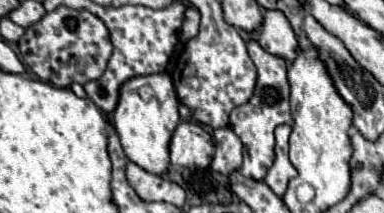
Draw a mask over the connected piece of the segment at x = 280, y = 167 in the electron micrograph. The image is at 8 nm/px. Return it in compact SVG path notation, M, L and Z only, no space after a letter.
M280 124L274 130L274 136L276 136L274 152L276 152L276 156L274 156L274 164L268 170L268 176L264 178L264 182L278 196L282 196L286 192L288 180L296 176L296 170L292 168L292 164L288 160L288 136L290 136L290 130L292 130L290 124Z

